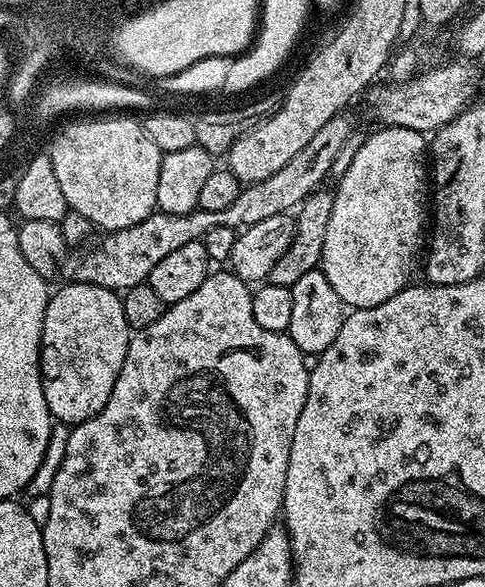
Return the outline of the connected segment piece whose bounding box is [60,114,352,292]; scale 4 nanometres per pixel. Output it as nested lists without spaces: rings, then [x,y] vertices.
[[[347,115],[335,116],[326,122],[322,129],[310,138],[306,146],[298,150],[286,165],[262,182],[249,184],[241,189],[232,206],[220,211],[202,211],[196,209],[187,212],[186,215],[170,215],[156,211],[127,227],[126,230],[107,233],[94,247],[80,253],[69,253],[61,264],[61,277],[69,283],[100,285],[103,288],[115,292],[125,292],[134,285],[143,284],[147,281],[150,271],[154,270],[158,262],[162,262],[166,255],[173,250],[178,250],[186,243],[201,240],[207,230],[215,226],[230,226],[237,230],[243,229],[254,222],[260,222],[265,218],[273,217],[274,214],[288,212],[317,191],[325,178],[332,173],[334,160],[338,158],[338,151],[342,150],[344,142],[349,138],[352,125],[346,118]]]

